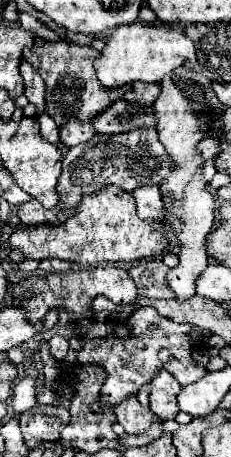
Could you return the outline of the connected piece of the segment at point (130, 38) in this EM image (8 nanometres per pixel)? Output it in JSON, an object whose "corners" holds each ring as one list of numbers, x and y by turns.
{"corners":[[134,23,112,29,102,55,96,59,96,73,104,87,118,89,124,85,132,85,136,81,160,83,168,73,172,73,186,61,196,61,196,47,192,39,186,37,184,27,180,25,148,27]]}

